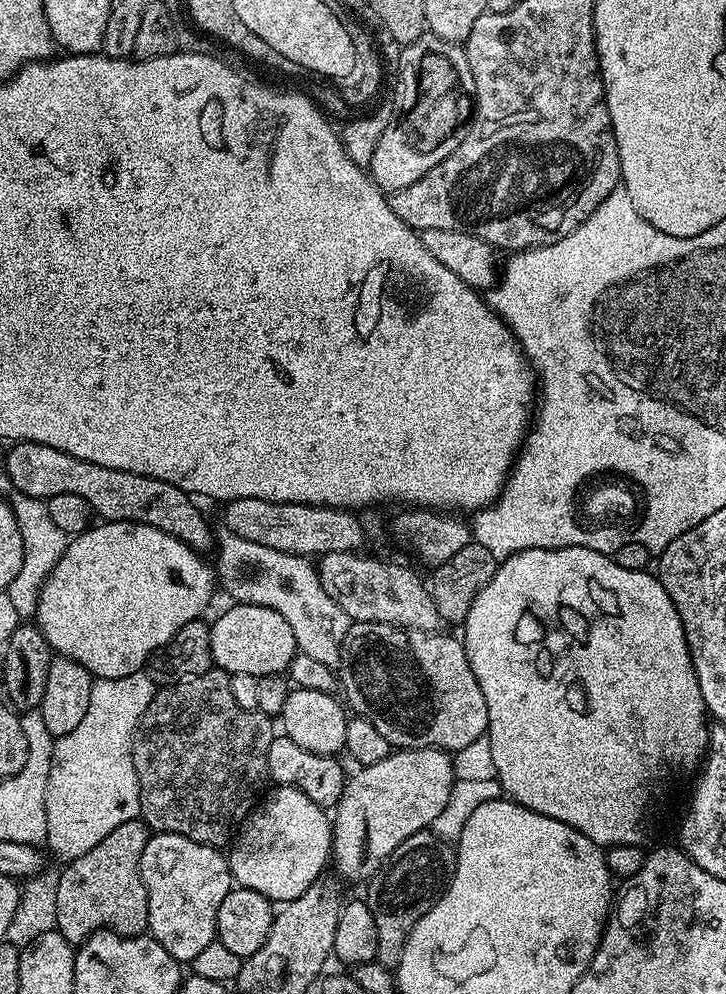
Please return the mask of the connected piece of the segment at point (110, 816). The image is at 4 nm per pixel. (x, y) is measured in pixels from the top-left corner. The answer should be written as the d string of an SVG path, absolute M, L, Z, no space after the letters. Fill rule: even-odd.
M144 670L126 674L126 678L93 679L90 702L86 705L82 722L78 722L77 728L70 730L70 734L55 737L50 782L46 782L46 848L60 862L82 858L86 850L94 850L94 846L98 846L106 834L118 830L122 822L130 822L140 816L140 787L138 774L134 770L132 737L156 689L157 685L152 683Z

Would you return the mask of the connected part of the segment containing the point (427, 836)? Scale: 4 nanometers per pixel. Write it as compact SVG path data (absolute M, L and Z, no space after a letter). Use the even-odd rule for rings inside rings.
M430 830L410 834L389 856L384 865L367 881L366 903L374 914L378 930L378 950L375 961L394 970L400 961L410 930L432 909L432 904L447 888L456 869L456 849L449 841L440 840Z

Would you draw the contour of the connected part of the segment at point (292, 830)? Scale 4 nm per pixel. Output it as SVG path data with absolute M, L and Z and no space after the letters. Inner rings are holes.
M283 786L271 790L268 800L261 799L257 808L245 815L226 855L232 879L239 887L254 890L273 902L287 902L306 894L310 885L321 879L320 871L329 867L332 821L329 813L310 802L302 790Z

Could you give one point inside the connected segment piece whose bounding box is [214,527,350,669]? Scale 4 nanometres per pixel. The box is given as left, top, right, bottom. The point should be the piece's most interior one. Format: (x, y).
(254, 574)

